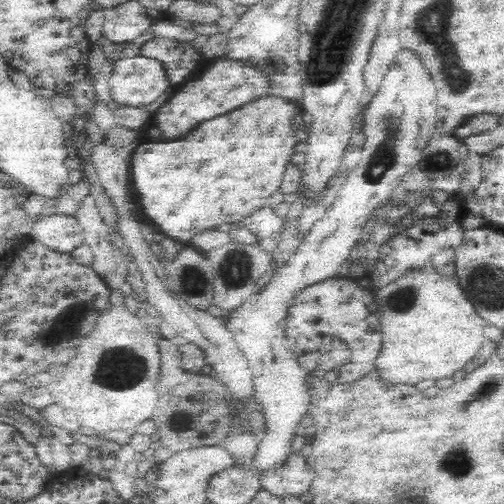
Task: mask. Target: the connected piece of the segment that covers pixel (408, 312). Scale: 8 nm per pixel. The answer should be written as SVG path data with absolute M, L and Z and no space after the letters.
M436 272L408 274L408 276L405 275L401 278L396 278L396 280L390 282L382 289L374 290L374 293L375 301L378 305L380 324L382 324L382 334L384 334L382 350L380 350L380 354L378 354L378 358L376 359L375 368L380 371L380 376L384 377L384 380L392 381L392 384L402 384L409 388L422 386L431 389L445 382L449 382L456 377L456 370L462 368L470 358L476 356L476 358L474 358L474 364L478 362L485 353L484 348L489 348L493 341L493 336L484 336L484 334L482 334L482 328L484 328L484 332L486 332L486 328L488 327L484 326L484 320L482 320L480 315L476 312L476 307L472 304L472 301L466 298L466 294L464 294L464 289L462 289L459 284L456 273L447 275L438 274Z

